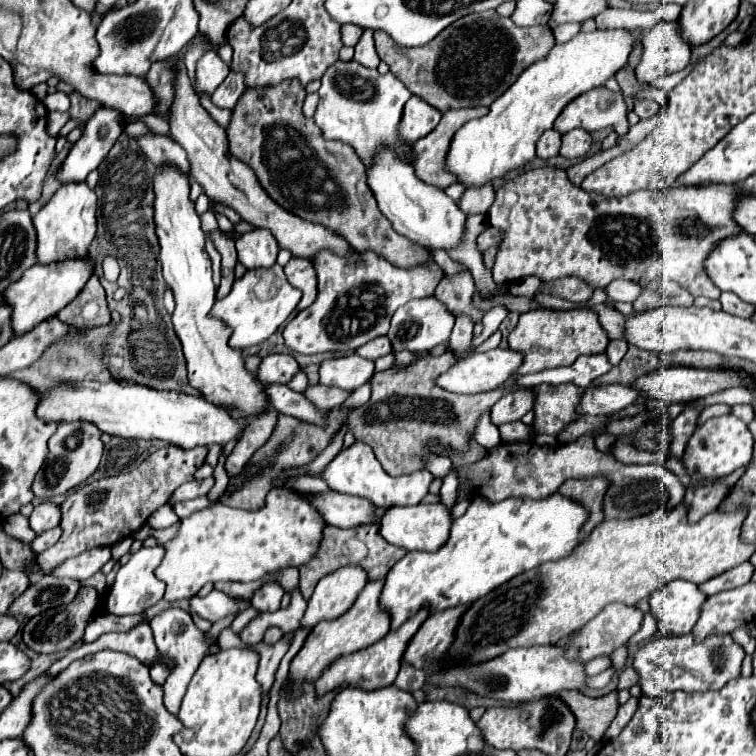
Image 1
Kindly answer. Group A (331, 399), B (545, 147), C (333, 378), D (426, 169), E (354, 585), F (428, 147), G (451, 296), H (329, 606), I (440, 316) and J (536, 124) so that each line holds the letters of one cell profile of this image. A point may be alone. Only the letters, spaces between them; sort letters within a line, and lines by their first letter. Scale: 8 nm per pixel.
A
B
C
D F
E H
G
I
J

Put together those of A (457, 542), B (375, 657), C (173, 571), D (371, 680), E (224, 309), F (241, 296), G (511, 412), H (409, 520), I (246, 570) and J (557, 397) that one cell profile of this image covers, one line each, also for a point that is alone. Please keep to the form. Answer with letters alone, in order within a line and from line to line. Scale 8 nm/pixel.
A
B D
C I
E F
G
H
J

